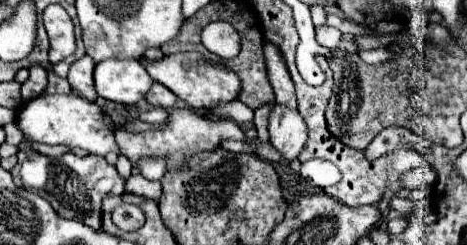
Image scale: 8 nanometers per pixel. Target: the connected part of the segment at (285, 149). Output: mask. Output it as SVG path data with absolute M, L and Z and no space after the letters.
M274 104L268 118L268 134L270 144L280 152L286 162L298 158L304 142L306 142L306 124L296 110L288 110L286 106Z

